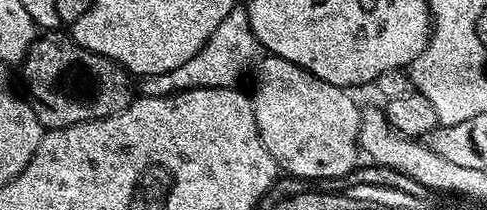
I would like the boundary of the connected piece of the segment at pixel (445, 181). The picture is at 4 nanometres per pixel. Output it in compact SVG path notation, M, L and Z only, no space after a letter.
M365 106L362 109L358 147L364 155L365 153L368 155L366 157L372 163L399 170L427 186L431 192L437 192L437 190L463 192L467 188L469 173L465 166L454 165L447 158L443 158L442 155L435 154L434 151L429 149L428 145L395 132L382 107Z

